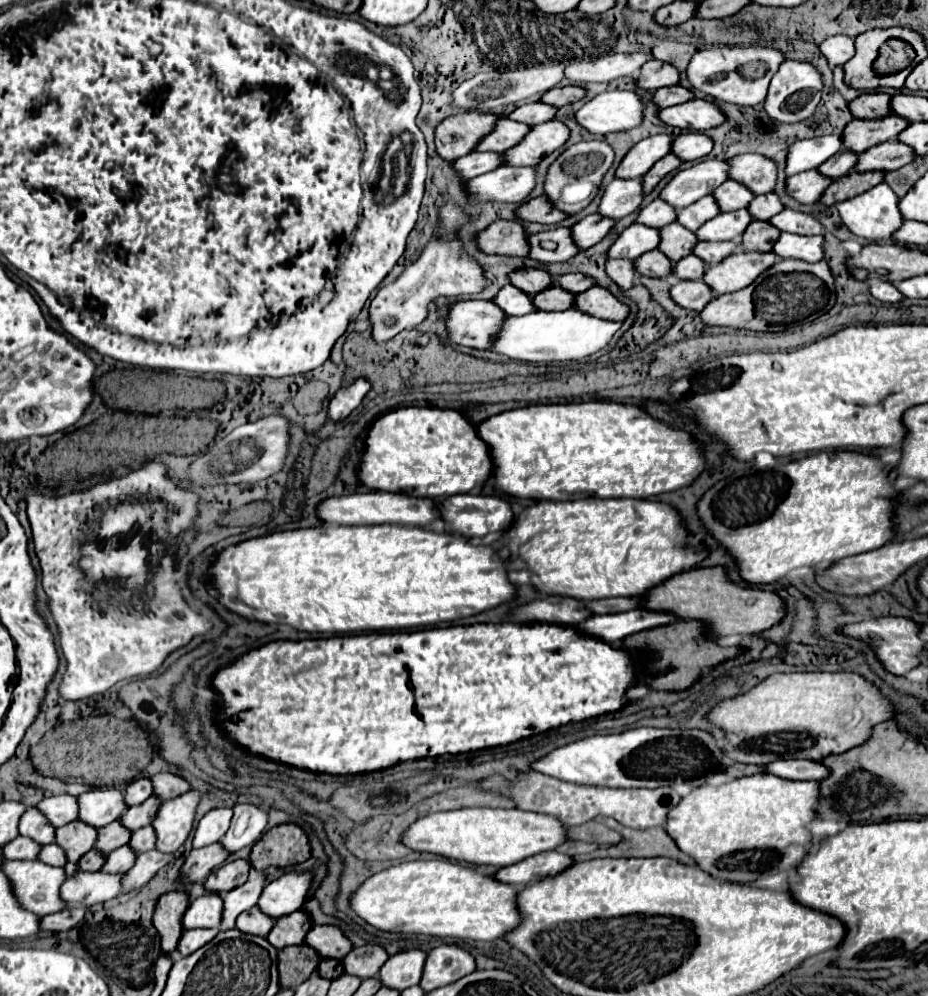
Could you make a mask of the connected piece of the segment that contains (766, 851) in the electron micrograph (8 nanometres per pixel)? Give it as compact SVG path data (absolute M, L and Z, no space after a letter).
M711 773L705 785L685 795L681 803L669 811L667 833L677 841L677 847L691 855L697 865L721 881L751 883L761 877L769 877L781 871L793 871L809 853L813 833L809 823L817 817L817 803L821 795L819 781L789 781L777 775L760 773L733 779L721 778L721 773Z

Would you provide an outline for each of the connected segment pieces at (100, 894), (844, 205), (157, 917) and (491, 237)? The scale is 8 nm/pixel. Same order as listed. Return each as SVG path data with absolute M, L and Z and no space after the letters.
M75 873L73 877L67 877L67 881L61 887L61 897L67 903L79 903L81 907L89 907L95 903L103 903L109 899L115 899L123 895L123 877L125 873Z
M879 183L877 187L853 197L853 199L841 201L835 207L839 209L839 215L841 215L843 223L847 225L847 229L851 233L855 233L857 237L867 239L869 243L893 239L893 233L897 229L901 229L901 225L903 225L903 215L899 211L899 197L893 193L893 189L887 183Z
M169 891L169 893L161 895L161 901L157 901L157 907L153 913L153 927L161 935L161 951L163 953L173 953L177 949L177 943L179 943L181 933L183 933L181 917L185 915L187 907L189 907L189 895L185 891Z
M495 221L479 233L479 249L497 255L529 255L529 233L517 221Z

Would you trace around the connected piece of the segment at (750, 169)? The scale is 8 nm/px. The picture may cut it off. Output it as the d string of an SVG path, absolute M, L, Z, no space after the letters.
M737 155L729 161L729 175L745 183L753 193L771 193L777 183L777 163L765 155Z

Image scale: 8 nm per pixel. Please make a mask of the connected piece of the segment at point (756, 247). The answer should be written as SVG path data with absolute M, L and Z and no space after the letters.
M753 221L753 227L743 235L743 247L747 251L771 251L779 237L781 231L769 221Z

